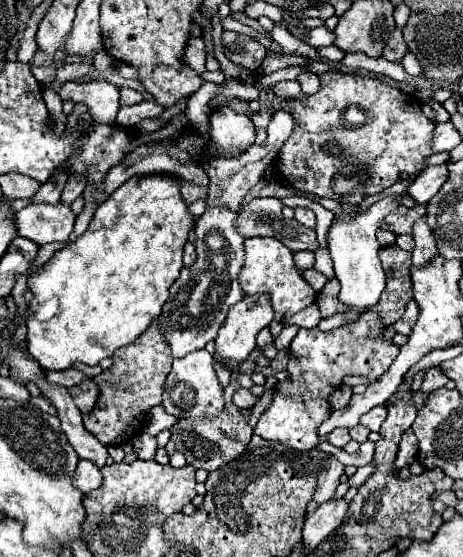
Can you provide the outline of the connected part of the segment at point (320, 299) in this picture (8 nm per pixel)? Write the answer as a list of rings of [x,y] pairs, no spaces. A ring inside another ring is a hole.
[[[336,278],[328,280],[328,284],[316,296],[316,304],[320,308],[320,316],[322,318],[330,318],[330,316],[340,314],[340,312],[346,310],[346,306],[338,300],[338,280]]]

